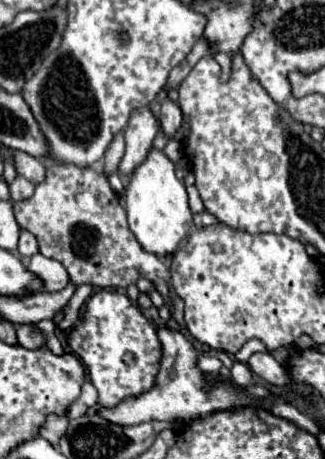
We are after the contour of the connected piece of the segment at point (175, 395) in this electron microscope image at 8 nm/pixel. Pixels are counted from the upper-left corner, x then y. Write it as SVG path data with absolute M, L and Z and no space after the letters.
M159 329L157 335L159 335L159 341L161 341L161 365L159 365L159 373L155 377L153 389L149 389L141 395L125 397L115 407L101 407L97 411L97 415L101 415L103 419L107 419L113 425L129 427L129 425L139 425L143 421L153 421L153 419L173 421L173 419L181 417L185 421L191 421L191 419L207 417L215 411L223 411L223 409L231 409L231 407L257 405L253 399L249 399L245 393L241 393L235 383L219 385L219 387L213 387L211 391L203 391L207 381L213 375L197 369L197 365L195 365L197 351L189 343L189 339L185 339L183 333L169 331L169 329Z

